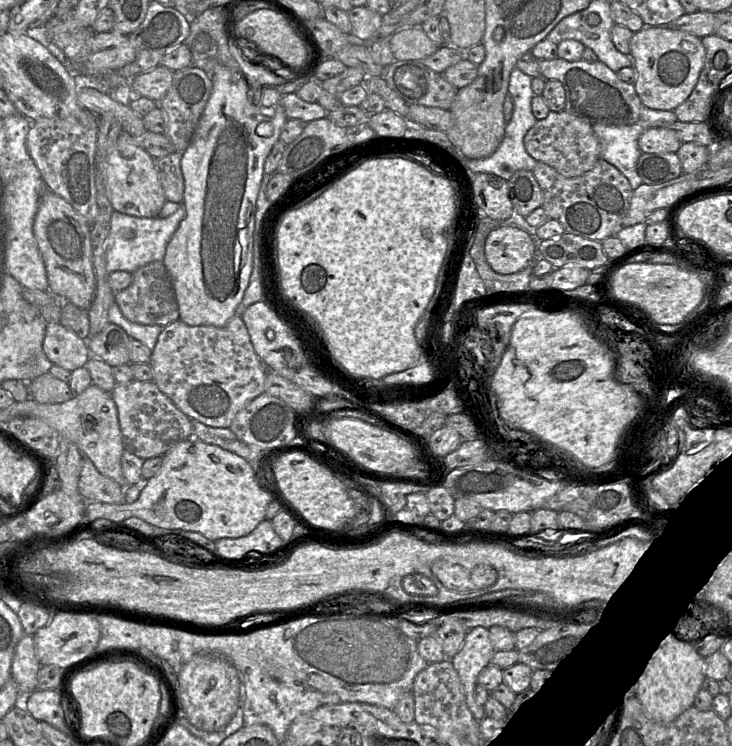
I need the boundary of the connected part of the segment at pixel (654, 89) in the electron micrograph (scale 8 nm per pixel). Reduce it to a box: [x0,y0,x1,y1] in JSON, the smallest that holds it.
[630,26,705,111]

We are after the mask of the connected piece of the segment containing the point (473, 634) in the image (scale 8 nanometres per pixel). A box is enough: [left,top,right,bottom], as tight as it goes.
[451,626,494,721]

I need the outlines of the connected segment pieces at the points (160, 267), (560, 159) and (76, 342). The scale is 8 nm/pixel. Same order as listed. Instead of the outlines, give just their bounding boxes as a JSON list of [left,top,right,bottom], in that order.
[[115,261,179,326],[524,111,600,178],[43,323,91,372]]

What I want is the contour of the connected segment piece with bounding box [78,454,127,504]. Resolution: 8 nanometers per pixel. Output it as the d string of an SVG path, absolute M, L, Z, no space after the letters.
M82 454L82 469L78 488L81 497L86 502L123 504L125 503L126 487L103 476L91 460Z

